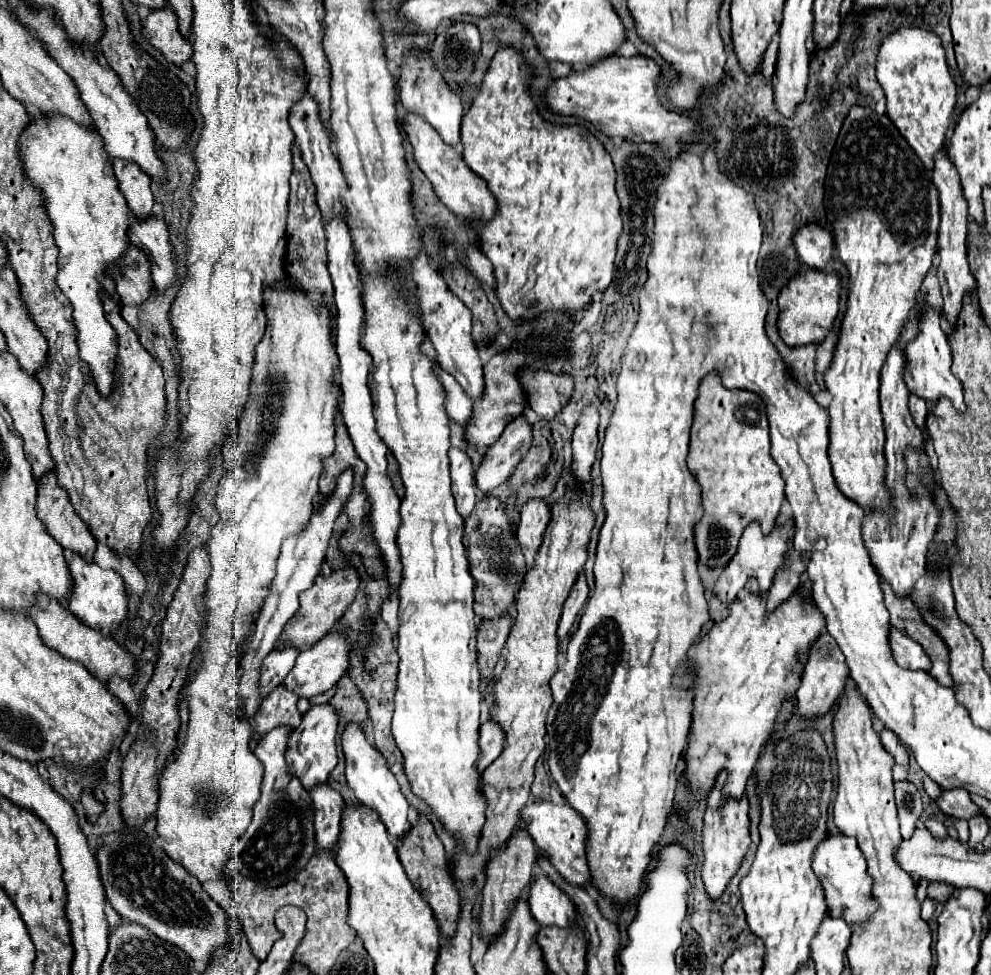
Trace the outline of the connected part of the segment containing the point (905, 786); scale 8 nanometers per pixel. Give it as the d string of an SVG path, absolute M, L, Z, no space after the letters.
M895 781L895 801L899 809L899 823L901 823L901 835L907 839L911 837L911 831L915 831L915 821L921 819L923 805L919 791L909 781Z

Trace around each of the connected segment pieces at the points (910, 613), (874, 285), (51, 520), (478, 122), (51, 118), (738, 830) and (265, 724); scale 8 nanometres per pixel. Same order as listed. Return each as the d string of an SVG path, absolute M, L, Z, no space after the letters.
M883 577L879 579L881 579L883 597L885 597L885 607L891 613L891 625L903 631L905 635L909 635L915 643L919 643L933 661L933 667L935 667L933 677L943 679L943 685L951 685L951 675L947 671L947 649L943 647L943 641L939 641L939 637L931 631L931 627L923 623L911 599L895 595L889 583Z
M853 107L841 127L825 179L825 213L831 223L837 257L849 271L847 309L841 319L839 339L829 369L825 389L831 393L829 411L829 461L839 489L865 511L889 509L889 493L883 485L885 471L885 431L879 411L879 373L887 353L897 343L905 321L937 251L939 199L935 185L925 175L921 159L899 135L887 115L875 115L869 107Z
M49 471L47 475L43 475L39 479L39 483L37 483L37 517L39 517L39 521L45 523L47 531L61 543L63 549L75 551L83 559L93 561L93 553L95 553L95 545L97 545L95 537L91 535L87 523L71 507L71 501L67 499L67 493L57 487L57 475L55 475L55 471Z
M497 51L497 55L493 57L489 71L485 73L479 93L477 97L471 101L469 111L463 115L463 125L461 125L461 143L463 143L463 161L467 163L467 167L471 167L471 171L475 175L479 175L489 191L493 193L493 197L497 199L497 211L495 217L487 223L477 223L473 221L473 227L477 231L479 237L479 247L483 251L483 255L493 263L493 273L495 273L495 295L503 307L503 311L507 313L509 319L535 319L537 315L545 313L545 311L567 311L571 319L575 319L575 315L585 309L587 305L593 303L595 293L603 293L609 285L611 285L611 277L613 277L613 259L617 253L617 239L619 233L623 229L621 223L621 215L619 215L619 197L615 195L615 169L611 163L609 153L603 149L603 145L595 139L591 133L583 133L582 129L563 129L559 125L551 125L547 121L541 119L541 115L535 109L535 103L529 95L527 83L531 79L531 69L523 63L523 59L519 59L519 55L515 55L515 51Z
M33 115L19 137L19 161L25 177L41 193L43 207L53 225L53 239L59 249L57 285L73 305L79 355L91 367L91 375L95 377L99 391L107 395L115 383L113 369L117 347L115 331L103 315L99 277L105 275L107 265L119 261L129 247L129 209L135 217L151 215L151 207L155 203L151 177L133 161L113 159L111 167L111 159L99 139L99 133L65 115Z
M719 775L719 783L715 785L715 791L711 791L711 795L707 797L707 811L705 811L705 825L703 825L703 857L705 859L701 863L701 879L703 879L707 895L713 901L725 893L731 877L737 873L751 843L747 797L739 801L735 799L723 801L721 787L723 787L723 775Z
M283 685L271 691L271 695L261 703L255 713L255 735L253 745L259 743L275 727L297 727L301 723L301 713L297 711L297 699Z

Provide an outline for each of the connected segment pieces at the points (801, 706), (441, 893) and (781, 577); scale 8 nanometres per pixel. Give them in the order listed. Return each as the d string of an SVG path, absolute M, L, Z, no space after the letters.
M823 633L811 647L811 653L809 653L809 661L805 665L805 673L803 673L803 681L801 681L801 687L797 691L797 711L801 717L805 719L815 719L815 717L823 717L831 707L833 703L837 701L837 697L845 691L849 683L849 671L845 667L845 659L843 659L843 653L839 651L835 639L831 639L827 633Z
M419 815L417 823L409 829L409 833L399 839L397 855L399 855L401 865L405 867L409 881L415 885L417 891L421 891L423 899L431 905L437 923L441 923L441 933L445 937L449 937L457 927L457 917L461 911L461 899L459 899L457 887L455 887L455 879L451 879L451 873L449 873L449 861L445 857L443 843L435 835L435 829L425 815Z
M789 549L783 557L783 563L777 567L773 575L773 583L767 591L767 613L773 613L781 603L785 603L795 589L801 585L801 577L807 569L809 557L805 551Z

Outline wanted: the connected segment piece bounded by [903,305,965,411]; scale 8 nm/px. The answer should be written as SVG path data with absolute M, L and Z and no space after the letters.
M929 305L921 307L921 321L919 321L919 333L913 341L909 341L903 351L905 351L905 383L909 393L927 399L927 401L937 401L941 397L951 399L953 407L957 411L965 411L965 403L963 403L963 387L959 383L959 379L951 373L951 349L949 349L949 341L947 335L943 333L943 329L939 327L939 309L933 309Z

